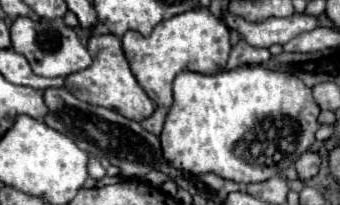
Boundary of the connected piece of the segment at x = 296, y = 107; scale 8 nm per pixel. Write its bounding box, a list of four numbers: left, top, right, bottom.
[160,66,320,184]

